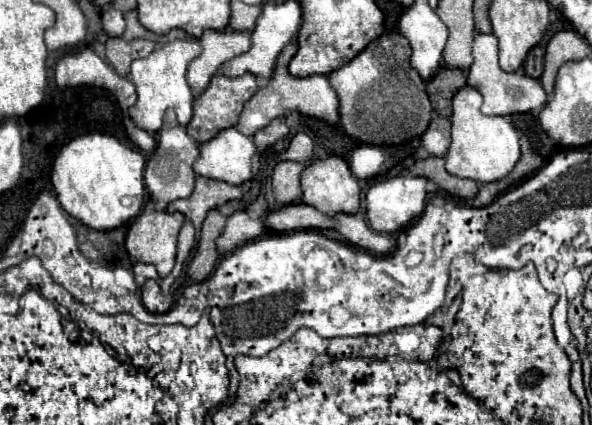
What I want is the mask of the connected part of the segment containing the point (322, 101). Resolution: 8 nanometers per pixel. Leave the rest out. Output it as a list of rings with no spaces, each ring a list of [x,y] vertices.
[[[290,42],[282,48],[278,60],[276,60],[276,68],[268,80],[268,84],[264,88],[258,88],[258,92],[246,102],[240,120],[236,124],[238,132],[242,132],[244,136],[254,136],[256,130],[268,126],[274,118],[284,116],[292,110],[306,114],[306,116],[314,116],[320,120],[326,120],[330,124],[338,122],[340,114],[338,114],[338,100],[336,100],[336,92],[332,92],[332,86],[328,84],[326,76],[308,76],[308,78],[296,78],[288,72],[288,62],[290,58],[296,54],[296,42]]]

